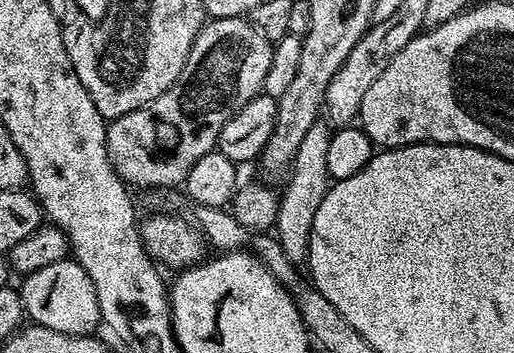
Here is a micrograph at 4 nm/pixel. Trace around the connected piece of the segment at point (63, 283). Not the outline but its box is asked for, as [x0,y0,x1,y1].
[18,260,103,336]

